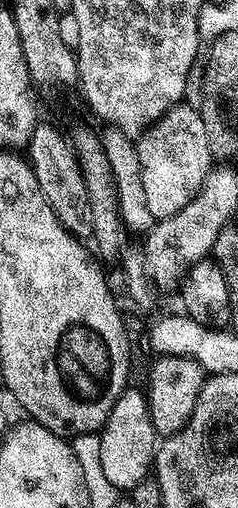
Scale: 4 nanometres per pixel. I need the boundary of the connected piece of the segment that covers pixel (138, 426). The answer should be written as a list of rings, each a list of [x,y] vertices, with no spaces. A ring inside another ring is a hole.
[[[133,388],[123,390],[108,420],[102,425],[100,435],[100,463],[105,475],[118,491],[133,490],[136,484],[140,484],[140,480],[144,480],[151,473],[156,453],[156,431],[150,419],[147,395]]]

